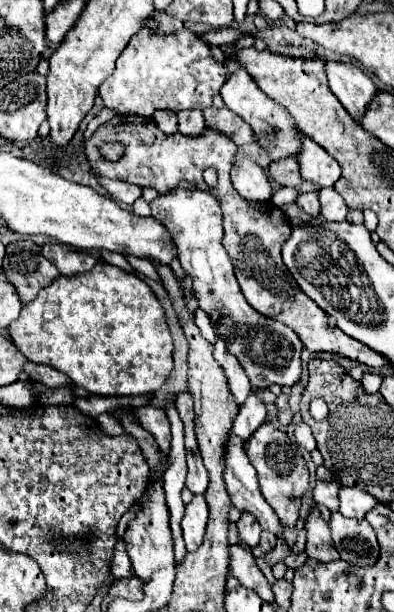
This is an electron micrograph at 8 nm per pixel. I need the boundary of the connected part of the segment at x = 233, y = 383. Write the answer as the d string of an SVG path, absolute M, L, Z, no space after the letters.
M216 341L214 359L220 363L220 367L222 367L226 379L228 379L228 389L234 395L236 405L242 407L242 403L250 395L252 387L250 387L250 381L248 381L246 373L240 369L240 363L236 361L236 357L226 351L226 343L224 341Z

